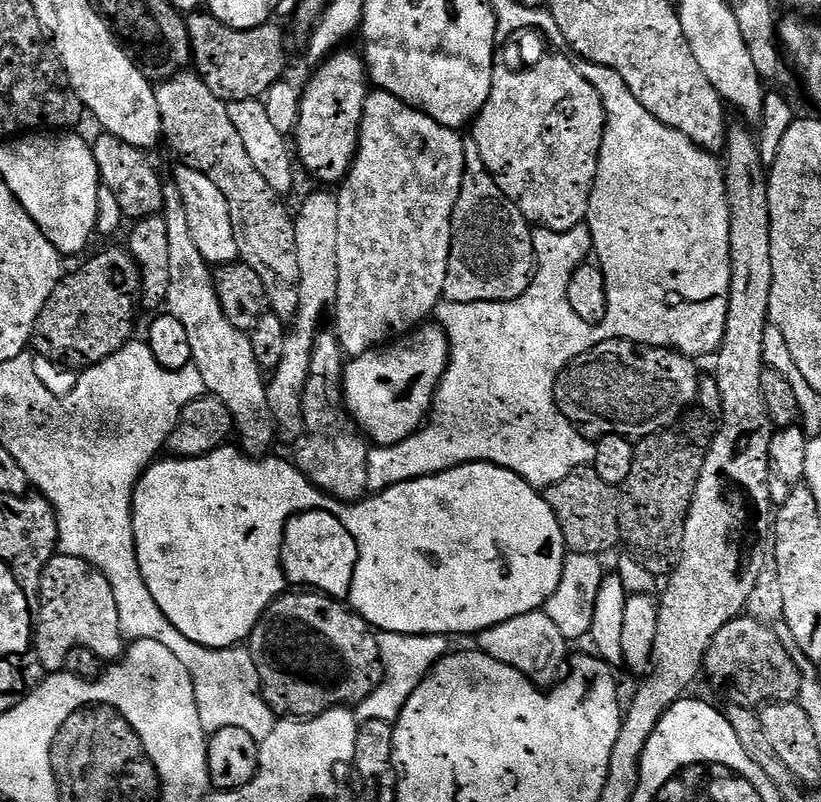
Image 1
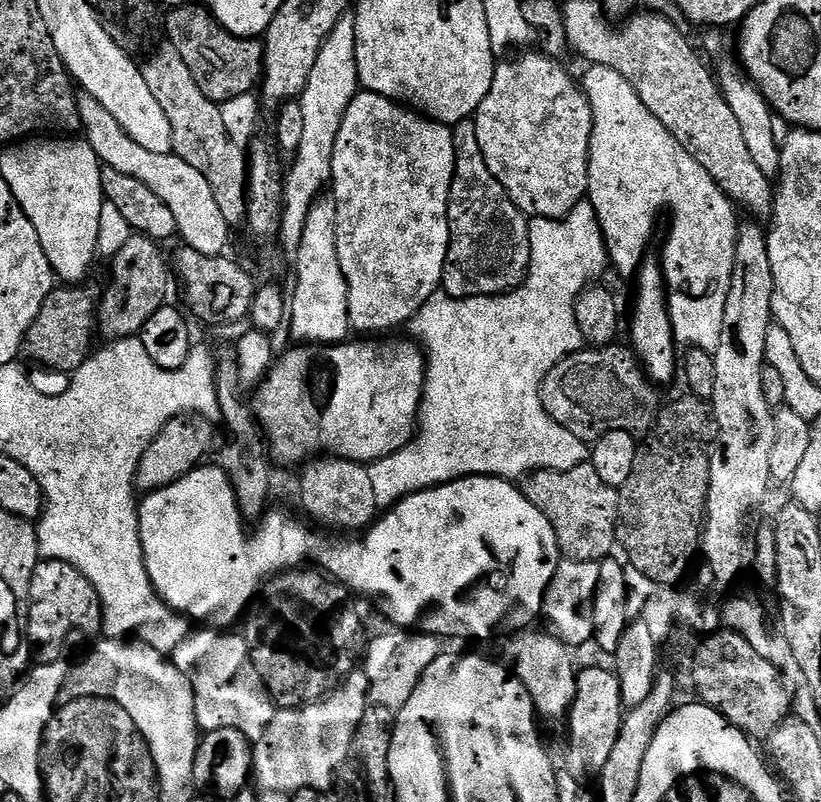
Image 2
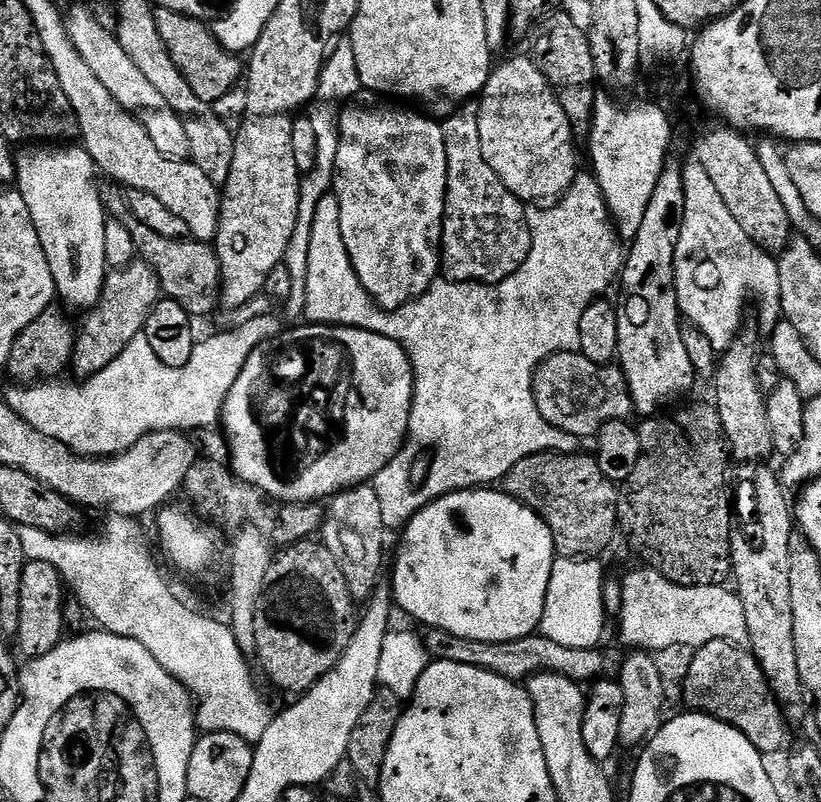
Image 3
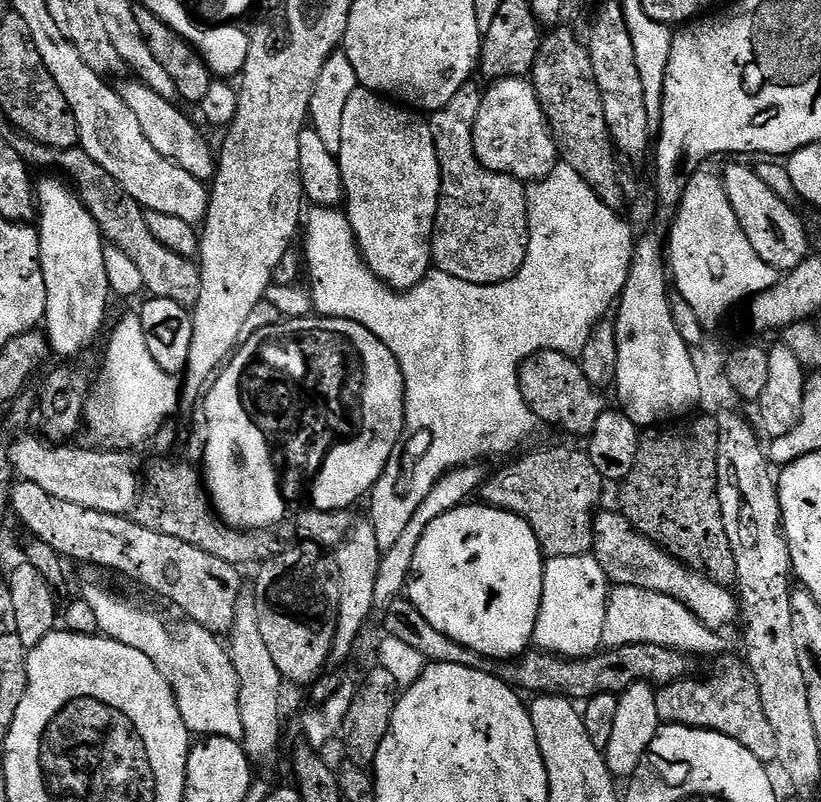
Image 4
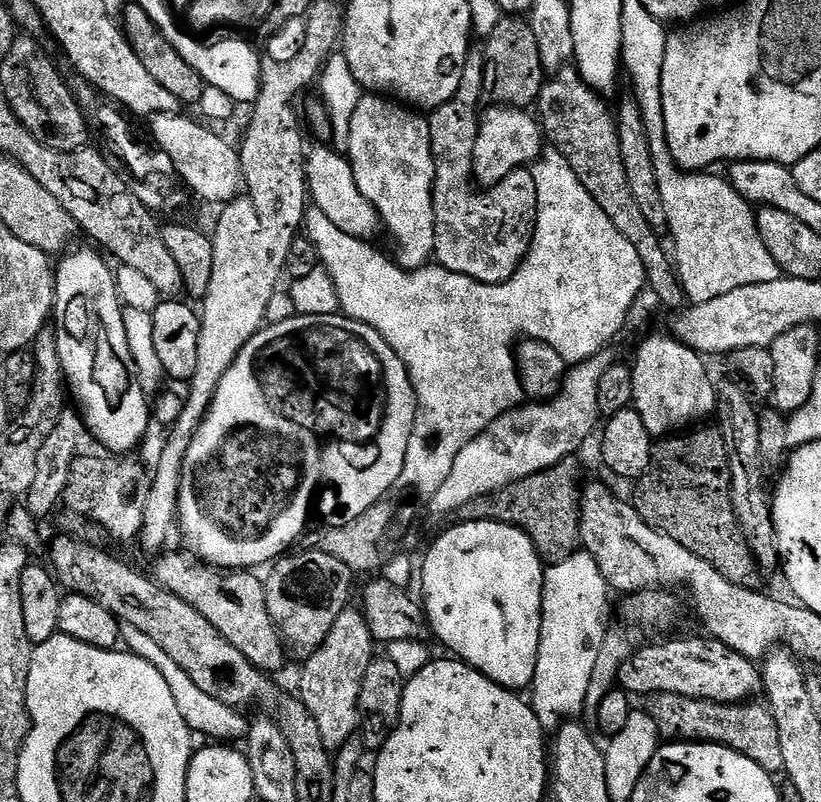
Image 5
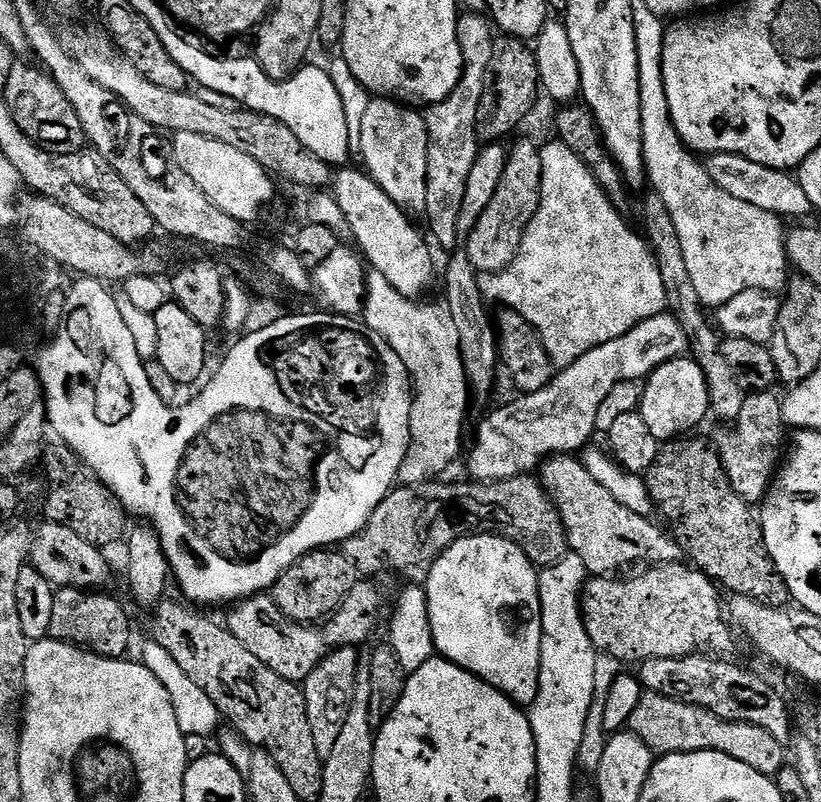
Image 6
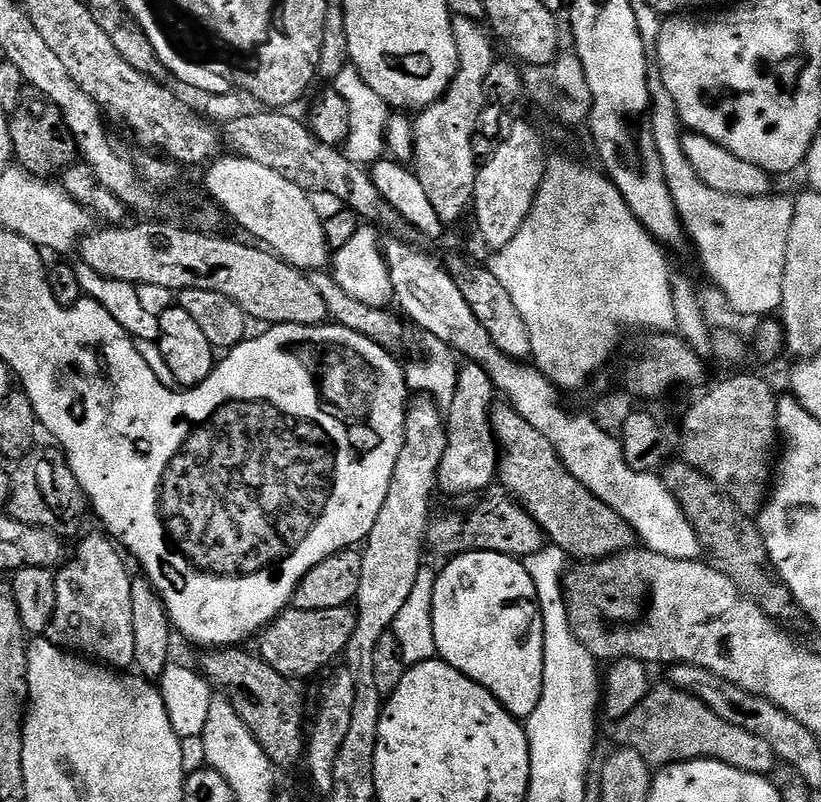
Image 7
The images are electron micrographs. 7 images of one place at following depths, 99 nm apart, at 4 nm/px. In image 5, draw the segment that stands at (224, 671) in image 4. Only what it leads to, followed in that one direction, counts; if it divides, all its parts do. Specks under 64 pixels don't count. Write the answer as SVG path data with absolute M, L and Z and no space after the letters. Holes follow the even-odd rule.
M125 624L122 628L122 640L127 651L150 662L150 666L154 666L158 670L158 674L162 674L162 678L166 678L166 686L170 686L170 694L174 694L174 702L178 702L178 710L193 733L201 732L204 736L212 736L208 738L216 742L236 742L236 739L239 741L245 735L246 721L244 722L240 717L243 715L228 704L218 702L218 698L206 694L206 690L198 690L198 686L194 686L194 682L188 677L186 670L182 670L182 666L178 666L178 662L174 662L174 658L169 658L147 634L142 634L142 630L134 630L134 626Z

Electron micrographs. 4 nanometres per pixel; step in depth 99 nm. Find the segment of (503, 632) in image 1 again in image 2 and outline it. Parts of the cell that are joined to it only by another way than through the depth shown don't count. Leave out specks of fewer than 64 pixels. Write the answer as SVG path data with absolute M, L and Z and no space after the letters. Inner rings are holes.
M520 630L508 640L504 652L516 663L514 674L526 686L532 704L536 707L536 715L541 721L563 721L572 711L572 703L576 697L576 677L578 664L572 661L569 645L551 631L532 632L536 630Z

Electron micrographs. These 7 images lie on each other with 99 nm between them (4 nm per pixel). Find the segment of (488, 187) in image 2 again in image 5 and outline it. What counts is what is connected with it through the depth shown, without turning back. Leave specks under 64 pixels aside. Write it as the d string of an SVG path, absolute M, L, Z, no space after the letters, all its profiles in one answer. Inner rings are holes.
M480 50L469 51L468 61L462 70L462 82L458 82L458 90L450 102L431 109L427 117L432 139L432 156L436 160L436 177L432 183L432 201L434 202L434 222L436 223L436 250L434 260L437 265L451 272L469 276L483 283L497 283L498 276L488 269L484 256L498 256L502 248L514 244L520 252L527 254L532 245L532 234L536 223L536 207L538 206L538 192L534 186L534 178L527 167L512 172L502 182L491 185L486 196L488 205L482 212L482 218L476 216L468 218L468 211L472 208L472 188L474 177L472 175L472 155L474 142L480 129L482 107L480 100L484 96L484 53Z

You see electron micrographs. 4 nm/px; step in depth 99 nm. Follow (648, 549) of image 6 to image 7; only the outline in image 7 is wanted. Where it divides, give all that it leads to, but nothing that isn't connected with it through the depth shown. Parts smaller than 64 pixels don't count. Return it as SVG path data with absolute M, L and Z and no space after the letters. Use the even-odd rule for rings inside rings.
M496 402L492 406L492 433L496 436L498 445L498 480L503 488L523 506L538 522L538 526L544 531L545 537L551 543L559 546L573 561L587 562L589 560L604 560L615 552L625 552L633 547L634 533L624 519L606 502L594 498L590 490L586 490L583 479L576 476L564 465L564 460L557 448L550 446L522 414L518 414L512 405L507 402Z

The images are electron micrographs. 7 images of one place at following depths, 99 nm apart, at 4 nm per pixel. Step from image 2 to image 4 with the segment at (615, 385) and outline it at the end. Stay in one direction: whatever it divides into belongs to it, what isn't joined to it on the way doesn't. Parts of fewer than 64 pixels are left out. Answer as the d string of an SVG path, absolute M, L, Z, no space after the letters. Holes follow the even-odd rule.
M538 352L520 366L520 389L529 410L541 425L553 424L564 432L591 437L598 418L606 411L599 391L586 378L583 363L561 352Z

